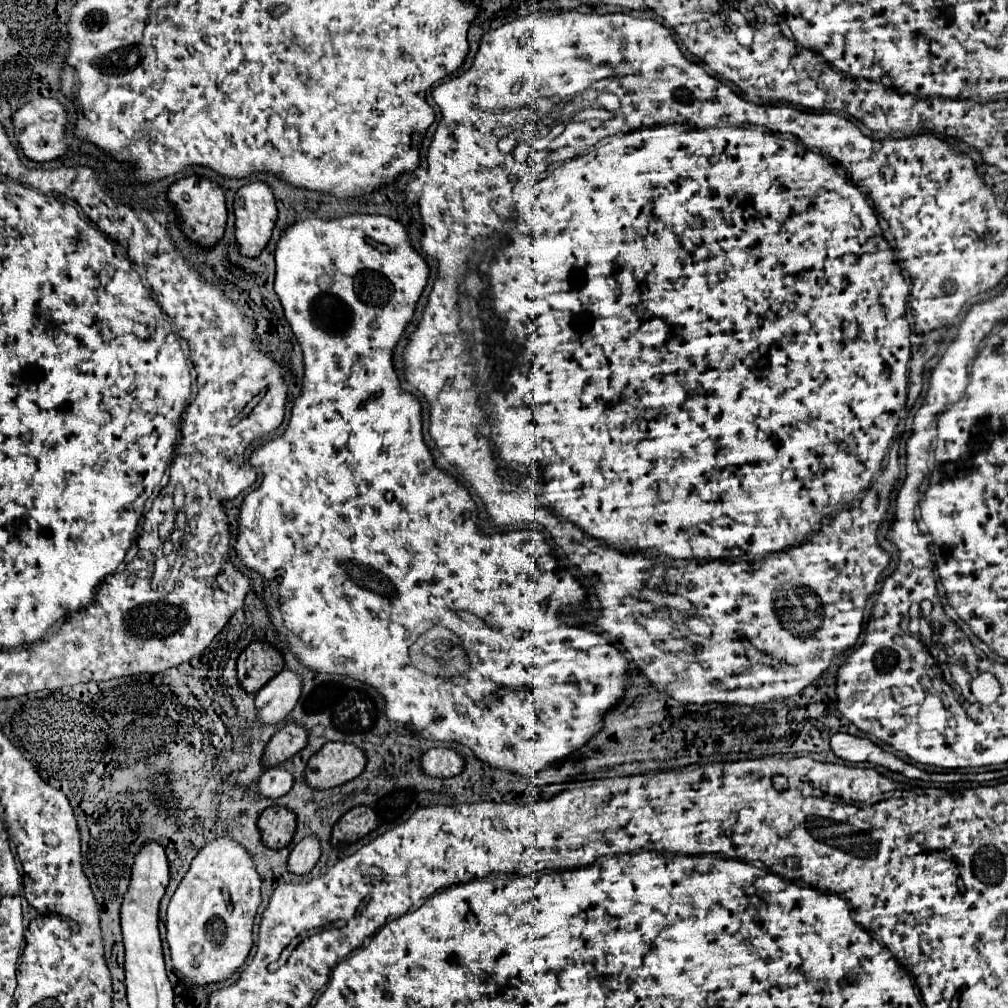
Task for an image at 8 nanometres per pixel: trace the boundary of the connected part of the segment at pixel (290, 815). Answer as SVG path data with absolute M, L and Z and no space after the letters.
M271 806L267 808L259 818L259 830L263 836L263 842L269 848L285 848L295 832L297 816L289 808L283 806Z

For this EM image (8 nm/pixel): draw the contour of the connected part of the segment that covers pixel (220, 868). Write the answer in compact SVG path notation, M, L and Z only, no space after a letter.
M215 836L193 858L191 868L177 886L167 908L167 922L165 922L167 942L177 972L195 986L227 980L245 962L251 950L251 928L259 904L261 904L261 878L257 876L253 858L245 850L245 846L237 844L237 840L231 840L231 836Z

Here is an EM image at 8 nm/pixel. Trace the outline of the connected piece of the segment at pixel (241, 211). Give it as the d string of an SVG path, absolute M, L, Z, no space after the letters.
M263 180L241 186L235 194L235 236L245 256L257 256L269 242L277 220L271 186Z

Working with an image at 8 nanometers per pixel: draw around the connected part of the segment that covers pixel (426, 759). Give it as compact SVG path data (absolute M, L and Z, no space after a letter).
M441 746L441 748L427 750L421 758L421 766L423 766L423 772L429 776L449 778L449 776L461 774L465 766L465 758L457 750Z

